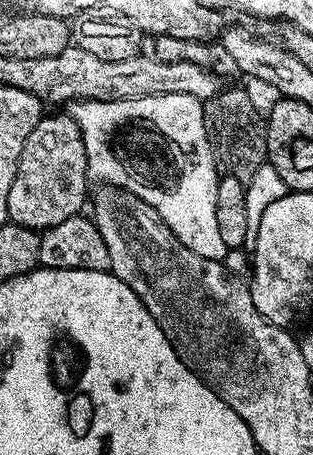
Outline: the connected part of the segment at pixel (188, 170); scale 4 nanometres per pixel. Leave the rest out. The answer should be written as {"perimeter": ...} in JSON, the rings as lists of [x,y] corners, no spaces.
{"perimeter":[[[164,93],[124,101],[83,99],[73,104],[72,116],[82,134],[86,173],[91,180],[98,179],[94,181],[120,187],[128,194],[140,197],[156,209],[168,229],[172,229],[172,233],[183,245],[192,249],[192,253],[222,261],[228,249],[216,225],[216,189],[220,171],[206,137],[202,105],[203,100],[184,93]]]}

